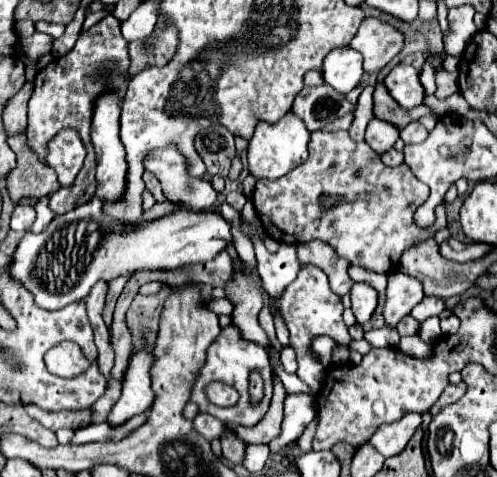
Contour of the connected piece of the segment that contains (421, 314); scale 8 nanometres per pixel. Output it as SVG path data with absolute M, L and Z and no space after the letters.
M426 296L420 304L416 304L416 308L414 308L410 314L412 314L416 320L424 322L424 320L430 318L430 316L438 316L442 310L444 310L444 300L442 300L442 298Z

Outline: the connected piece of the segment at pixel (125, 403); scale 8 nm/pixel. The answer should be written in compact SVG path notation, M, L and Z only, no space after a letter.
M142 348L130 356L130 364L124 372L122 380L122 396L112 406L106 422L116 428L122 426L136 414L146 414L152 408L154 392L152 392L152 366L154 366L154 352Z

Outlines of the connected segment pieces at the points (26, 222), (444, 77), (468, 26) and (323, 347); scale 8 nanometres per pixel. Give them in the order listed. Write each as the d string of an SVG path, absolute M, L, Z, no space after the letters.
M20 202L20 204L16 204L16 208L12 212L10 228L16 230L16 232L26 232L26 230L30 230L34 218L36 218L34 208L28 202Z
M441 70L436 73L435 82L437 89L434 95L438 99L447 98L459 91L458 73L450 73L445 70Z
M470 4L453 7L448 11L448 34L444 36L444 52L460 58L472 36L478 32L474 26L474 8Z
M318 336L318 338L314 338L312 348L314 348L316 354L320 356L320 362L322 362L324 368L332 364L332 350L334 350L334 346L336 346L336 342L334 342L332 338L328 338L328 336Z

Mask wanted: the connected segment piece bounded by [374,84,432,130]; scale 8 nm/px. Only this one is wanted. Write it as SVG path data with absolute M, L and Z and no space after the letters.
M378 84L376 86L376 92L374 92L374 114L376 118L384 120L384 122L390 122L392 126L396 126L398 130L402 130L406 124L418 120L420 116L424 114L430 114L432 110L426 108L426 106L418 106L418 108L412 108L412 110L404 110L386 90L384 84Z

